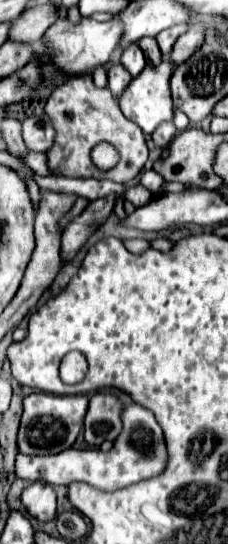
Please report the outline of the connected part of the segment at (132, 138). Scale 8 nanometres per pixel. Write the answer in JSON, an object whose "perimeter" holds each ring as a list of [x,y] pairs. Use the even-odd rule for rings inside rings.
{"perimeter":[[[76,76],[60,84],[46,102],[46,114],[50,116],[56,130],[54,146],[46,152],[52,170],[64,172],[64,176],[68,174],[70,178],[108,178],[122,184],[134,182],[142,172],[148,160],[148,146],[142,130],[122,114],[110,90],[96,88],[90,76]],[[100,142],[112,144],[120,154],[118,164],[110,170],[100,170],[92,164],[90,152]]]}

